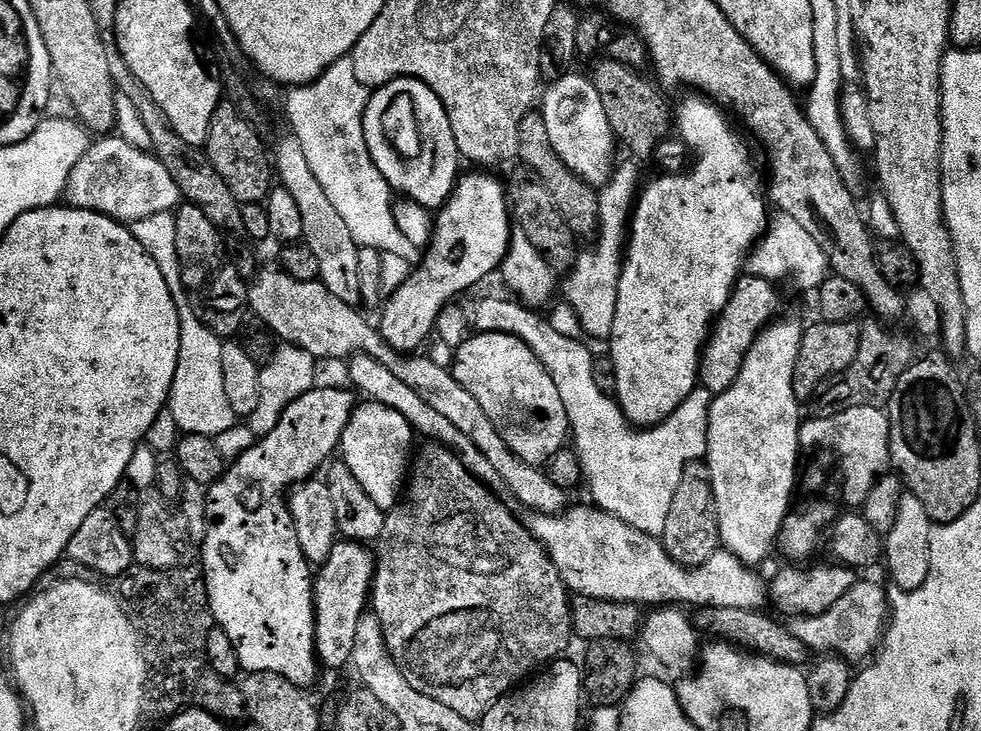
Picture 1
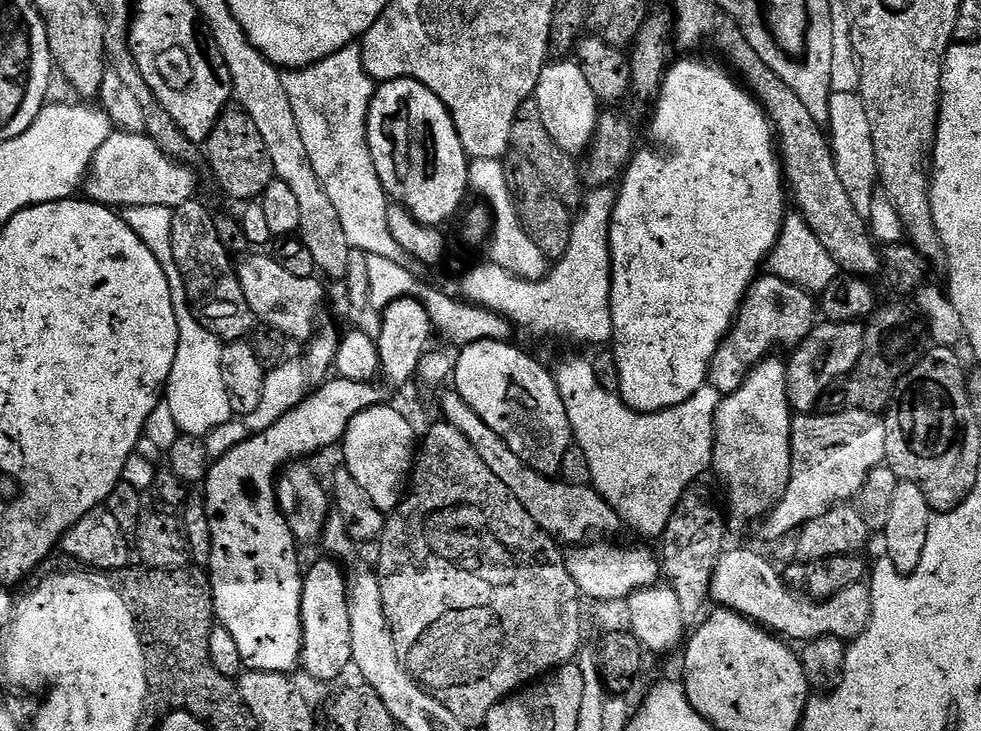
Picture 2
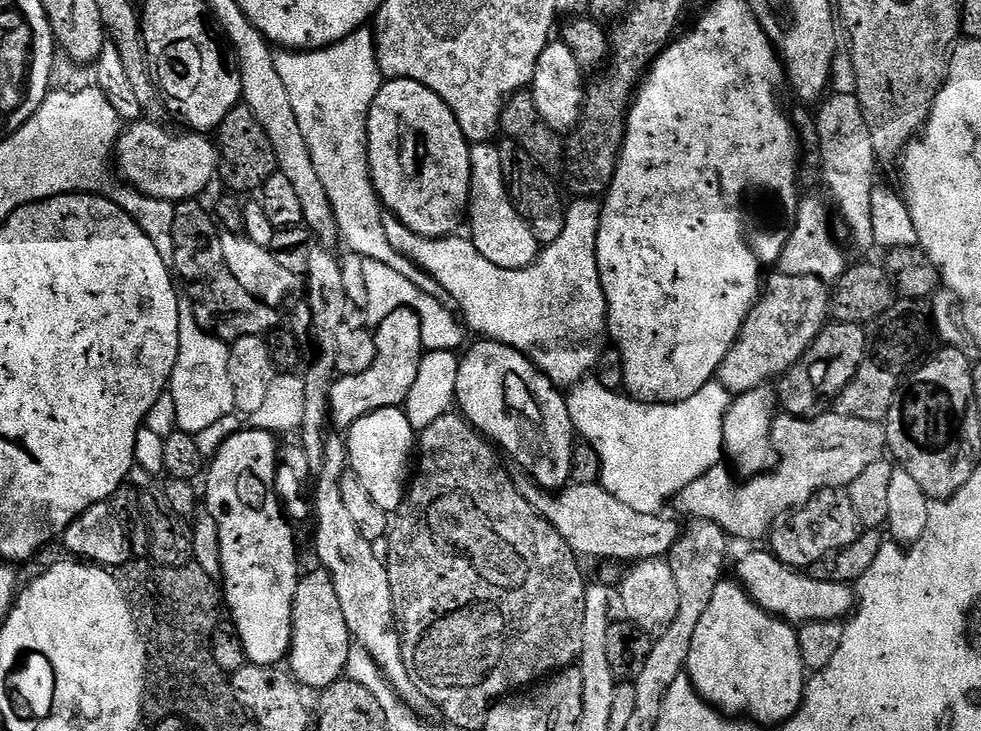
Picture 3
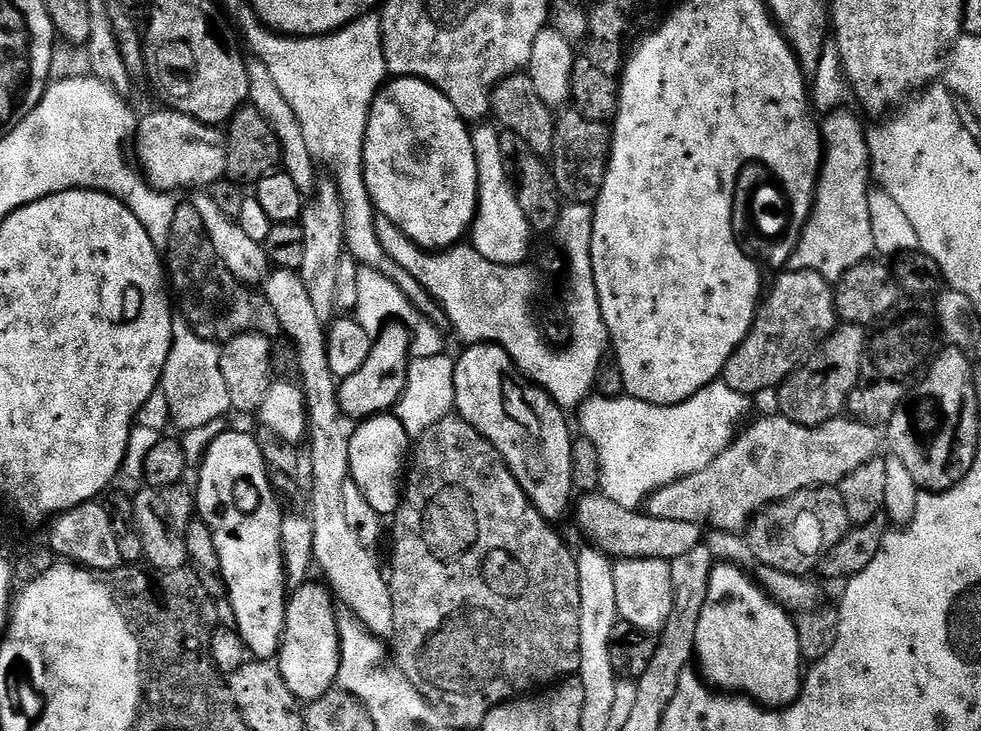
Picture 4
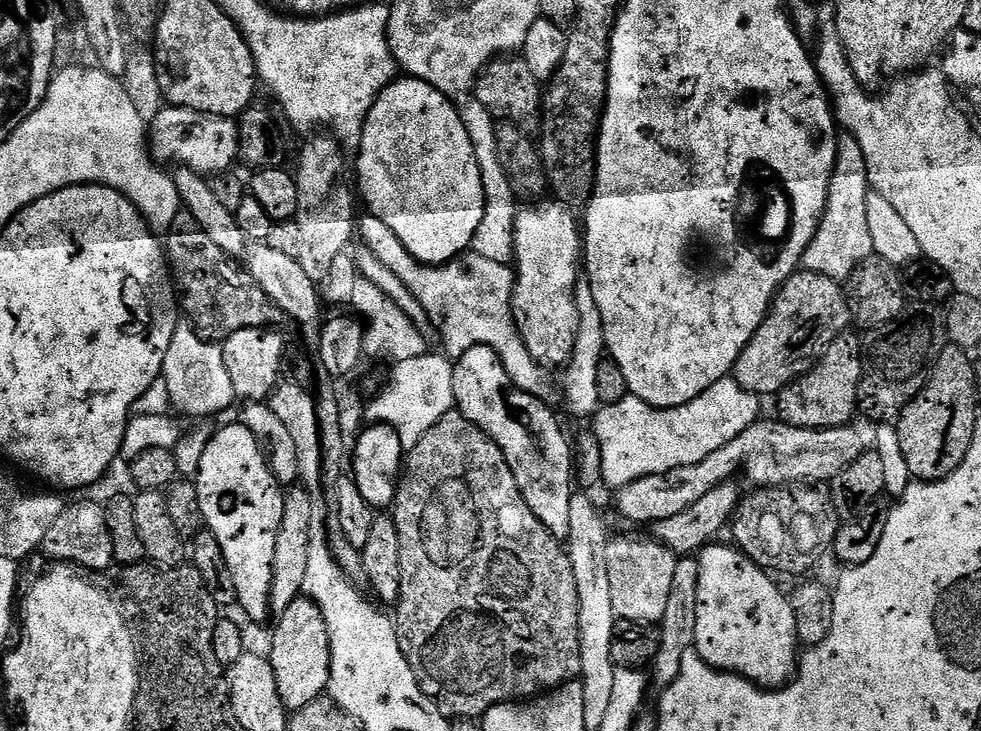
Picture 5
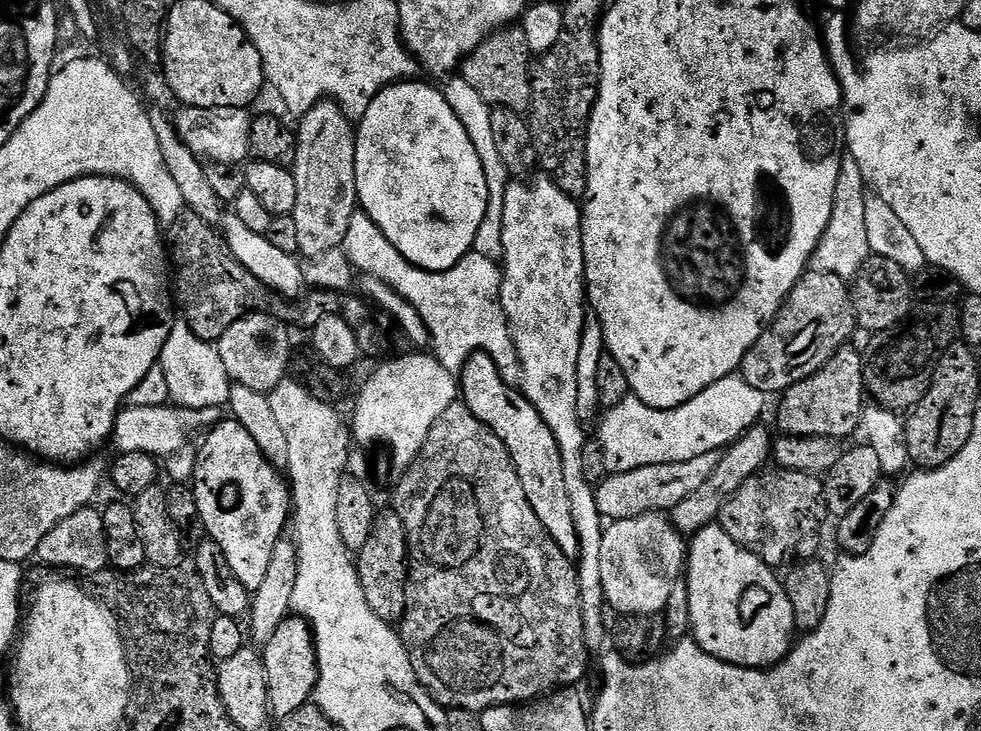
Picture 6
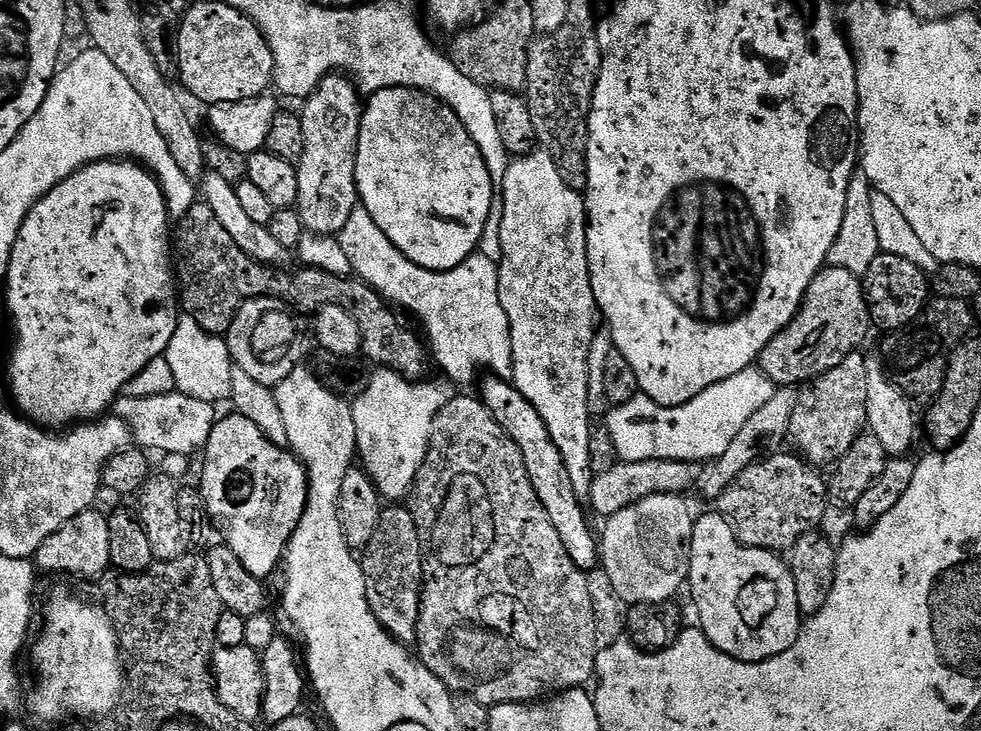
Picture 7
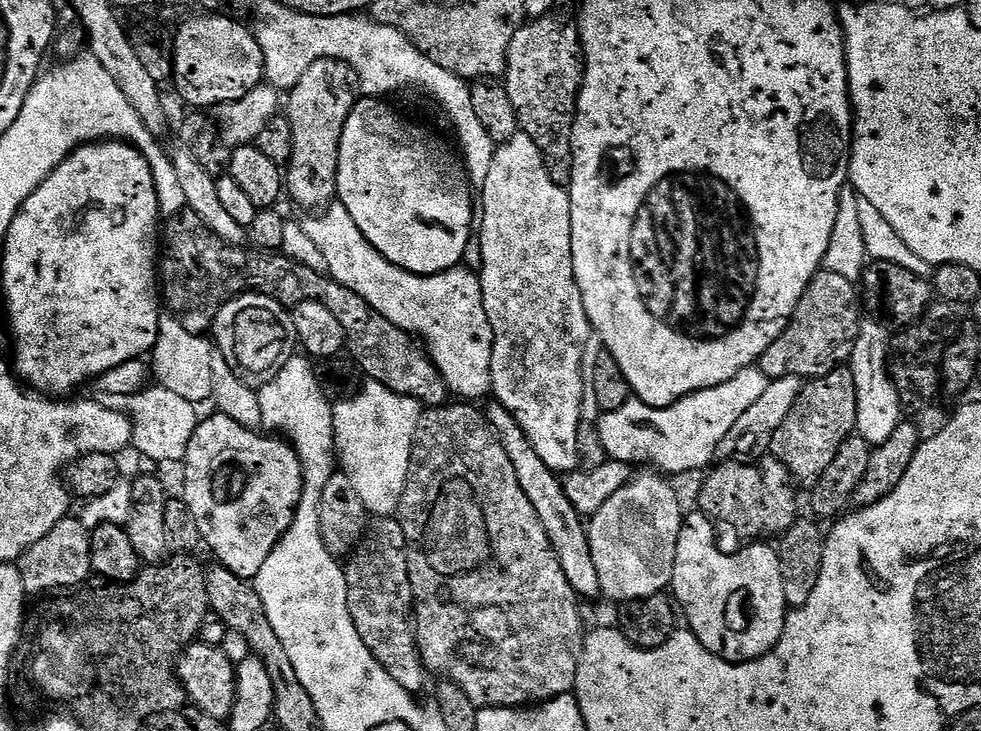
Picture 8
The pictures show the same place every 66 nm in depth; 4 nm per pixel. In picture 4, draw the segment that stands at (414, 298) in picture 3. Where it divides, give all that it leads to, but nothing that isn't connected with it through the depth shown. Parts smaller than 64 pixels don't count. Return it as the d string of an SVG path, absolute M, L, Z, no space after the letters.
M360 266L357 270L358 282L358 302L354 309L354 318L366 334L373 338L379 336L381 330L389 322L399 322L408 327L410 334L410 350L412 351L411 359L434 358L445 351L444 336L440 333L440 328L434 321L428 317L421 309L410 302L410 298L386 274L382 274L373 268Z

